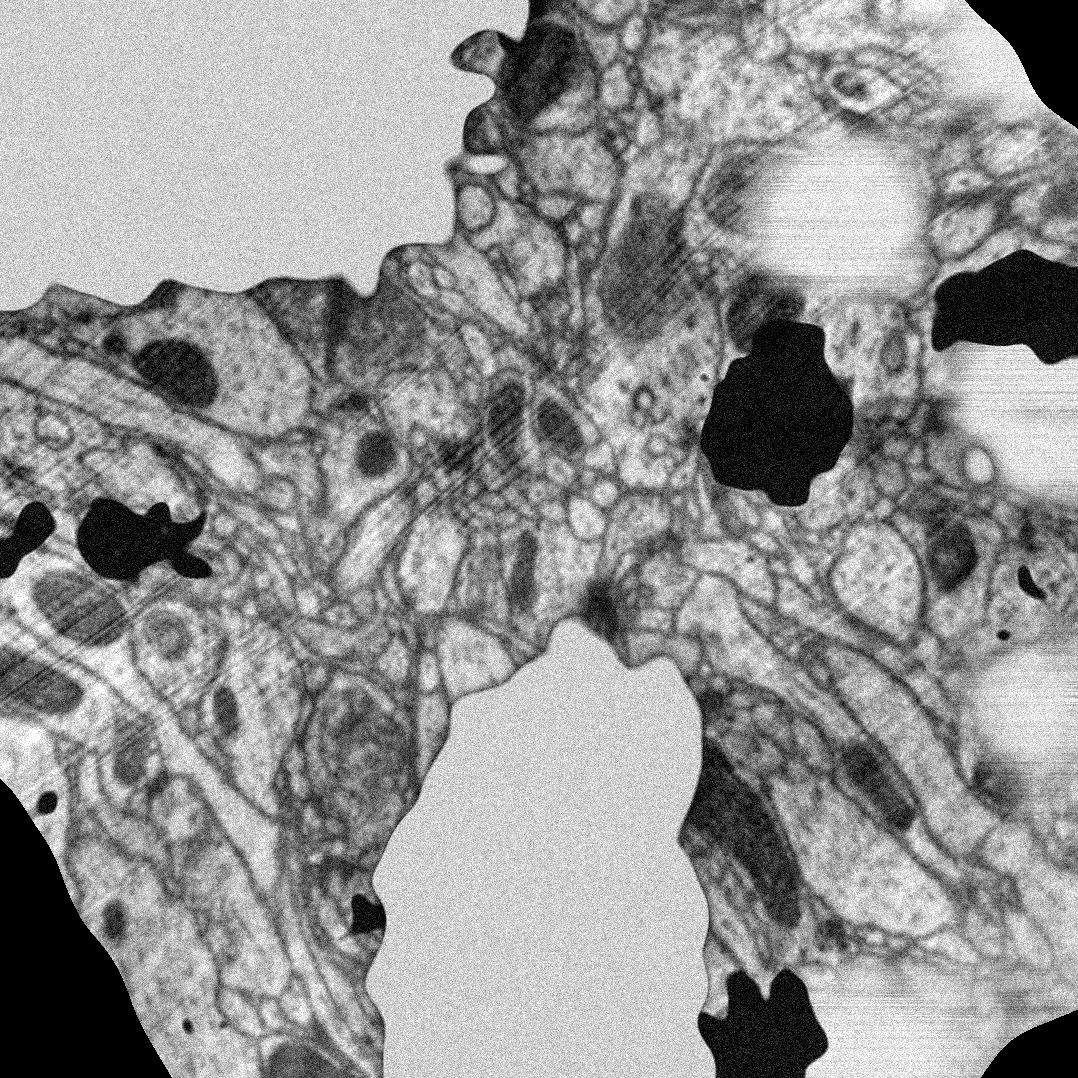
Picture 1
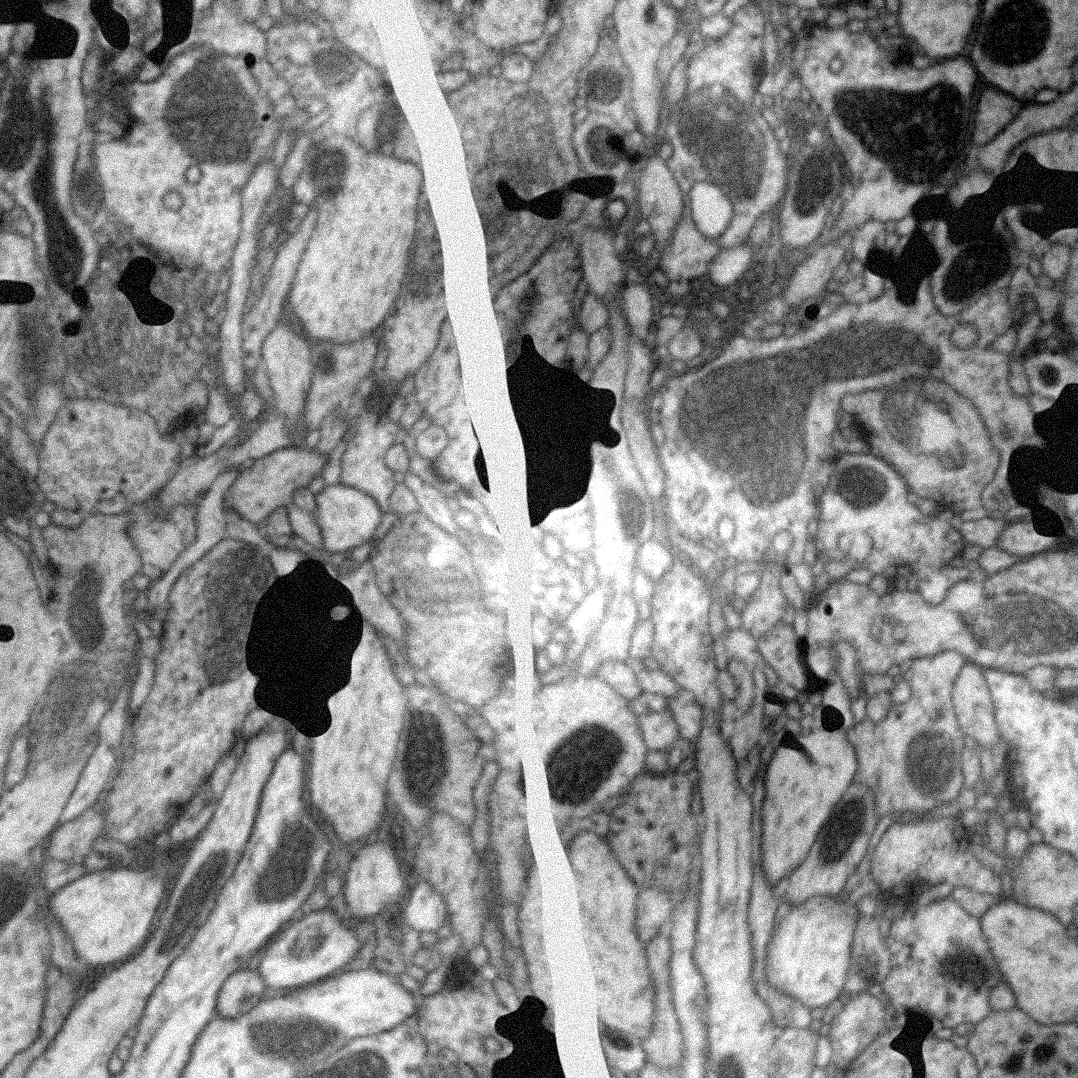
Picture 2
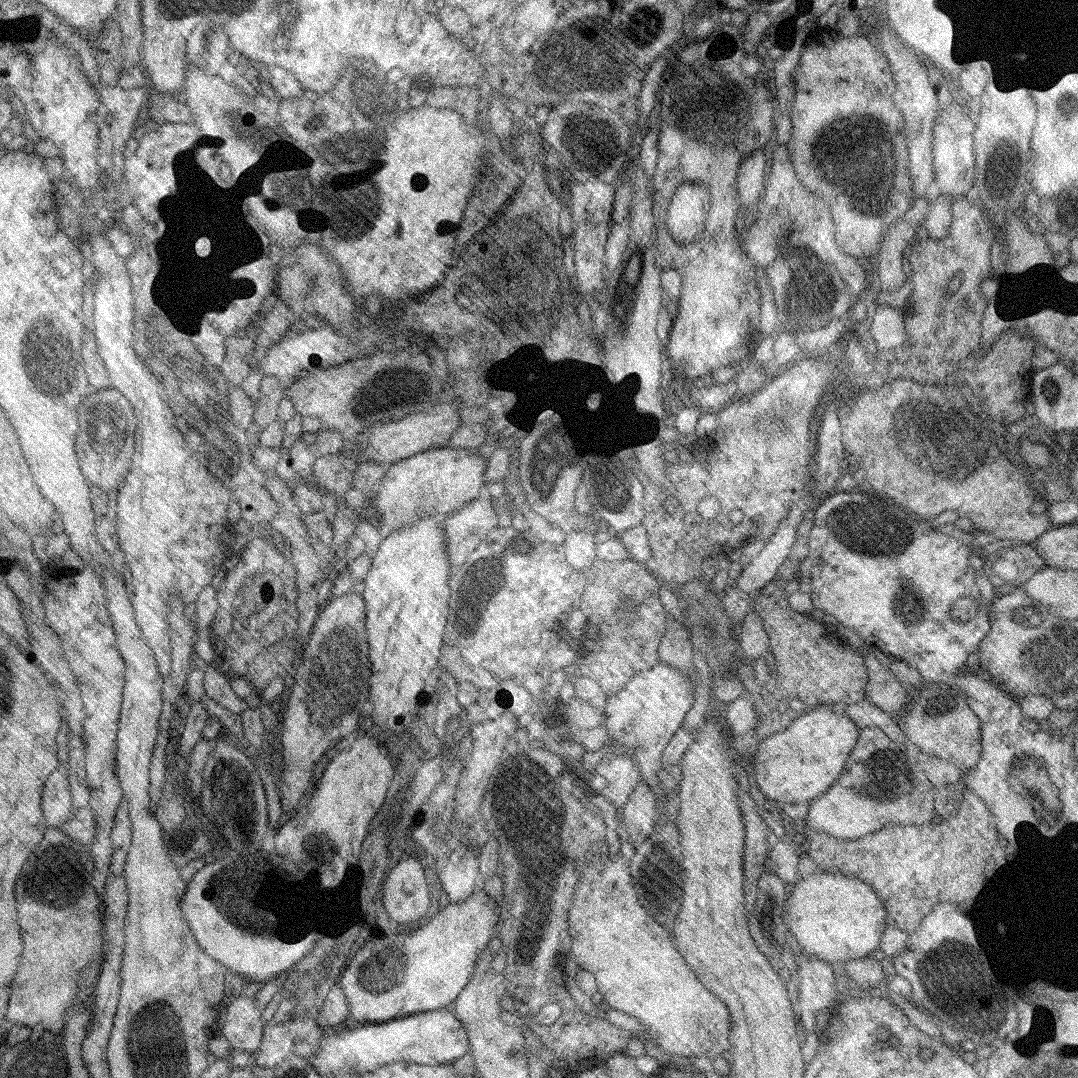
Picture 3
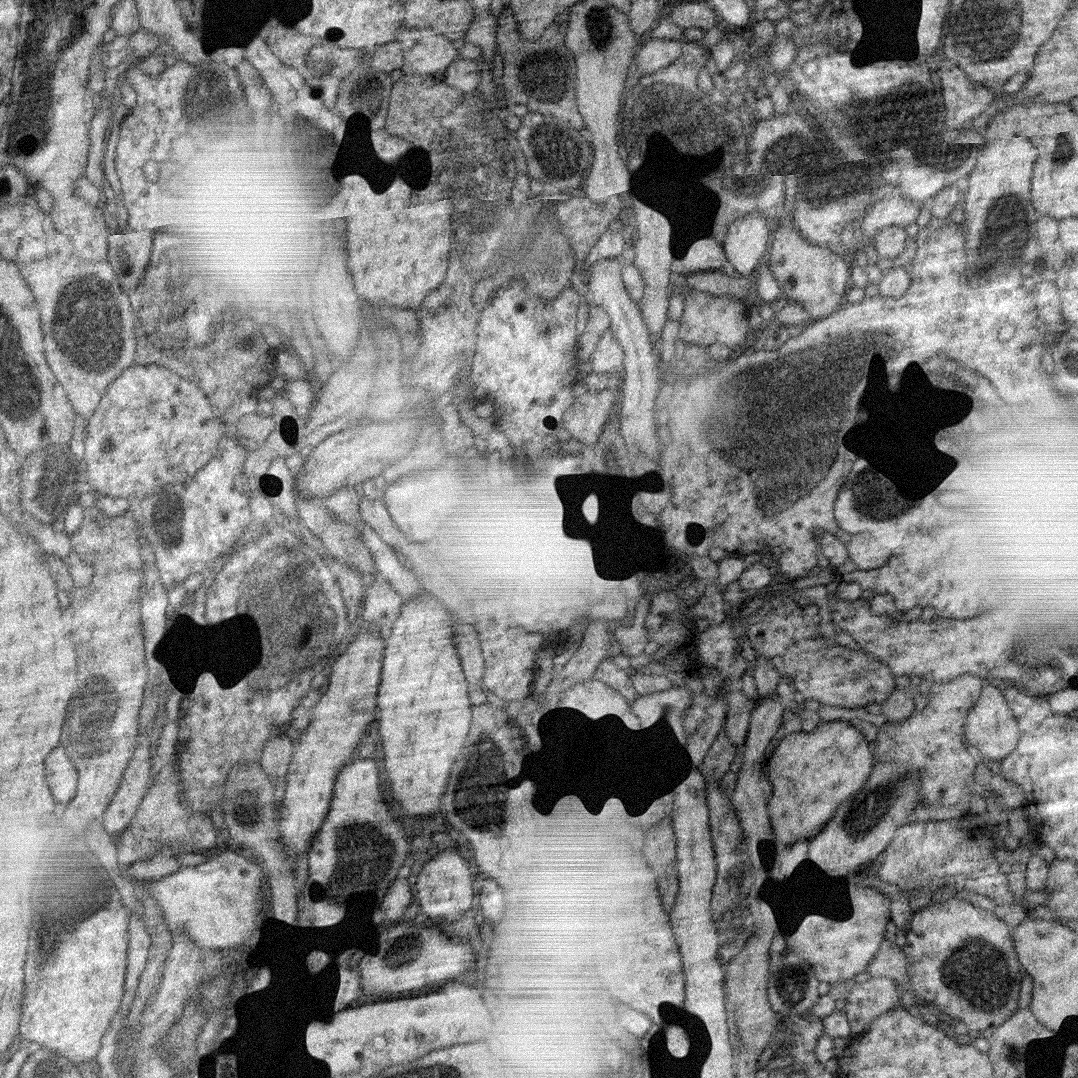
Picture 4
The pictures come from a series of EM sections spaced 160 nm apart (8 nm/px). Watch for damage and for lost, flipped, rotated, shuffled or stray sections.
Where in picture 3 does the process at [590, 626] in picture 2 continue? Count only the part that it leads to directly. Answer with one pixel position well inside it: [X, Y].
[580, 545]

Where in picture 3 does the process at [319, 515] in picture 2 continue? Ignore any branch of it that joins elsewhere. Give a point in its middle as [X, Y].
[443, 482]

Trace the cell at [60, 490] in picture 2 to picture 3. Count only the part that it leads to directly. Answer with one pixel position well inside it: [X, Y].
[107, 445]

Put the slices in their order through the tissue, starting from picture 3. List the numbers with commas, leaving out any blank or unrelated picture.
3, 1, 4, 2

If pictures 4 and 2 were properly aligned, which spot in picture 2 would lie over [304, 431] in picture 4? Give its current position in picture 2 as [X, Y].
[251, 448]

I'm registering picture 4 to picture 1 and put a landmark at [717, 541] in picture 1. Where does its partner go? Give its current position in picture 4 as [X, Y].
[722, 655]

